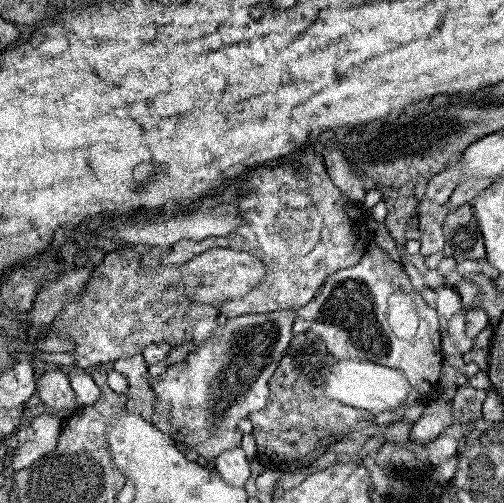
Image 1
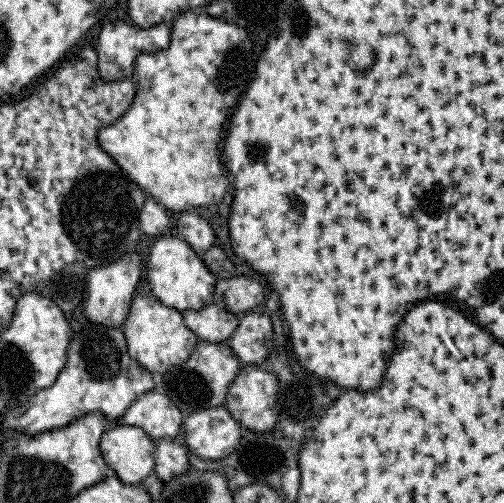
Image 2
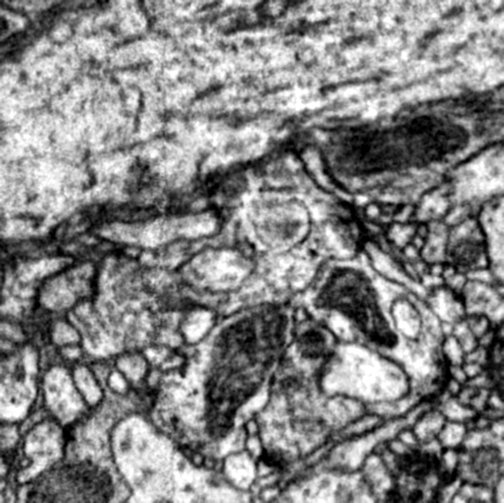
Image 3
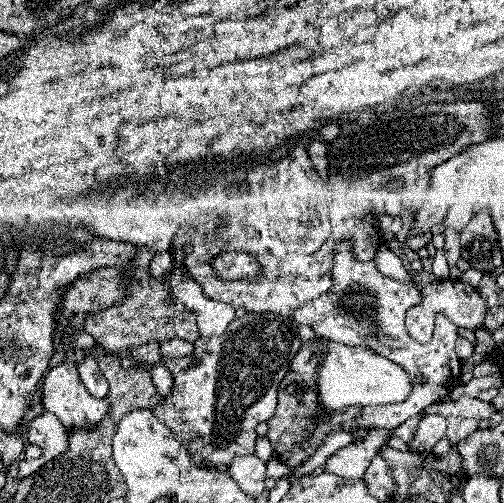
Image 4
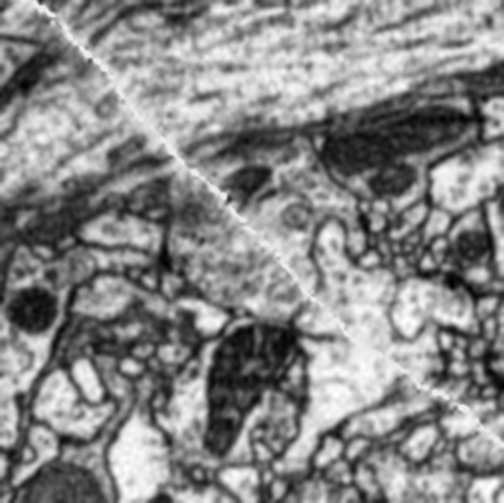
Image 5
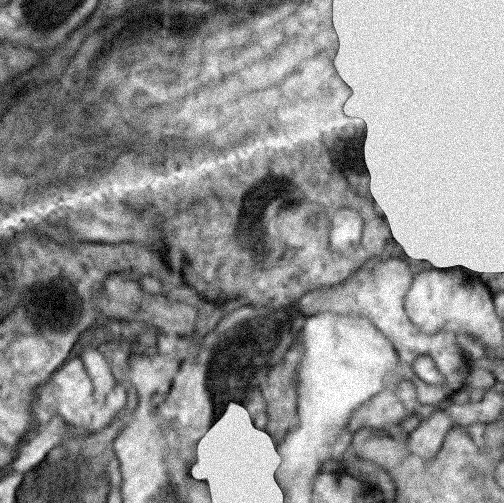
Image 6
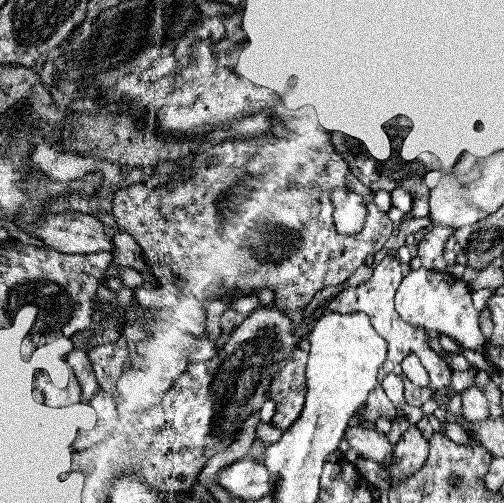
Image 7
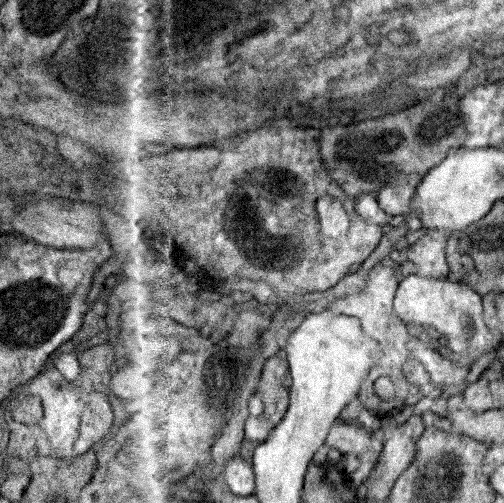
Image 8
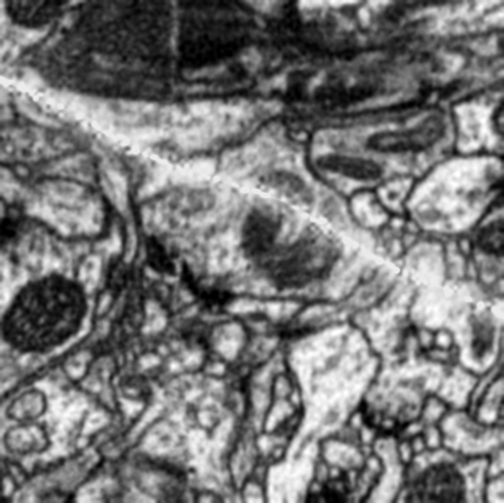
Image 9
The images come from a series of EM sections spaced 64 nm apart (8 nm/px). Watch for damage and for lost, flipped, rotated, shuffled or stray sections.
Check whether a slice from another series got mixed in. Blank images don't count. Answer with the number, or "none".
2

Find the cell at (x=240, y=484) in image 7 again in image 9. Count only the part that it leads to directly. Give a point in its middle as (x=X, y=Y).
(x=253, y=496)

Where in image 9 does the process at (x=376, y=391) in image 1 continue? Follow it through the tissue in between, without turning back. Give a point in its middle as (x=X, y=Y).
(x=332, y=365)

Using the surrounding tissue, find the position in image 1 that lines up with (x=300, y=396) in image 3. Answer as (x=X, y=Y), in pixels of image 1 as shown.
(x=294, y=403)

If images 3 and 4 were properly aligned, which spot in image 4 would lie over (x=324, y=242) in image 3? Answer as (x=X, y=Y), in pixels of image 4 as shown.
(x=341, y=251)

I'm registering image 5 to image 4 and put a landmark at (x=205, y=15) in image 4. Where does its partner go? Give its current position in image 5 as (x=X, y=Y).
(x=209, y=10)

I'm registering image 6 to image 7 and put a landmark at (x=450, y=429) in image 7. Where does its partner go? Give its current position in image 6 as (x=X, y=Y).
(x=466, y=423)

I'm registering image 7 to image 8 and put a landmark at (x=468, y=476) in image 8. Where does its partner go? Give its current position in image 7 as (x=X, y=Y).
(x=477, y=484)

